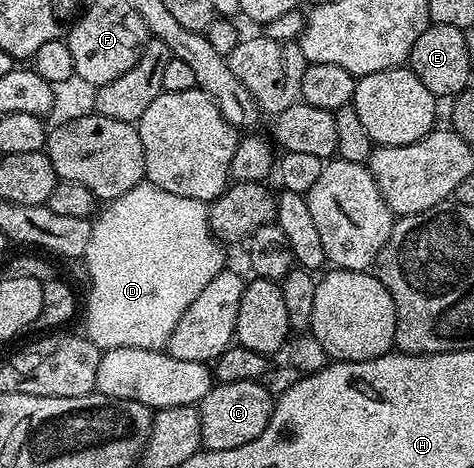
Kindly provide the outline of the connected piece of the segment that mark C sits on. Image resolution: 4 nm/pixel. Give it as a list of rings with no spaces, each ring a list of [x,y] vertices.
[[[257,380],[245,382],[216,383],[197,405],[201,418],[201,442],[209,452],[237,450],[245,442],[254,442],[269,426],[269,418],[275,409],[276,397],[266,388],[266,383]]]

